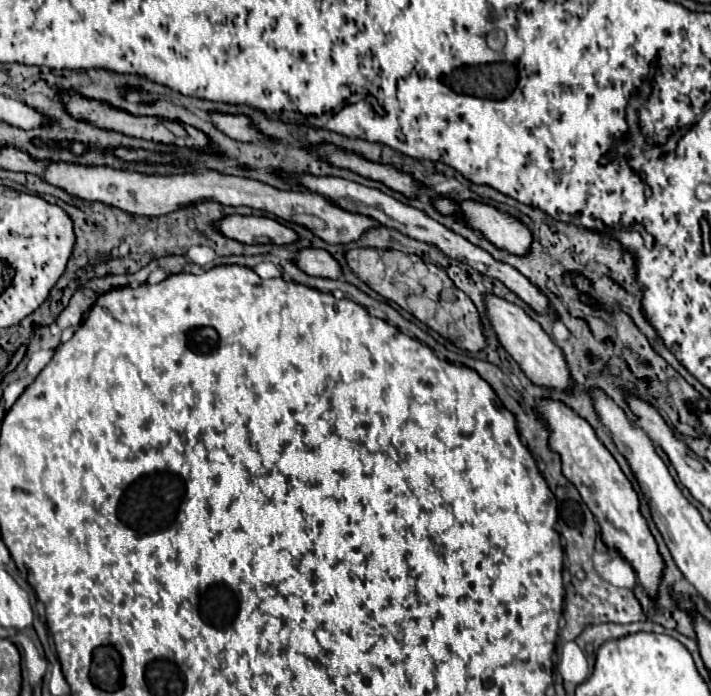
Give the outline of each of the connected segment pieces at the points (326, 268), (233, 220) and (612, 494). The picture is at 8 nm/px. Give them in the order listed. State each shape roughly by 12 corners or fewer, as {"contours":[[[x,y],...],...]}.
{"contours":[[[302,249],[296,265],[316,277],[340,279],[338,261],[324,249]],[[230,215],[218,229],[240,243],[288,245],[298,233],[264,215]],[[538,403],[550,449],[604,545],[656,599],[666,563],[640,499],[594,429]]]}

